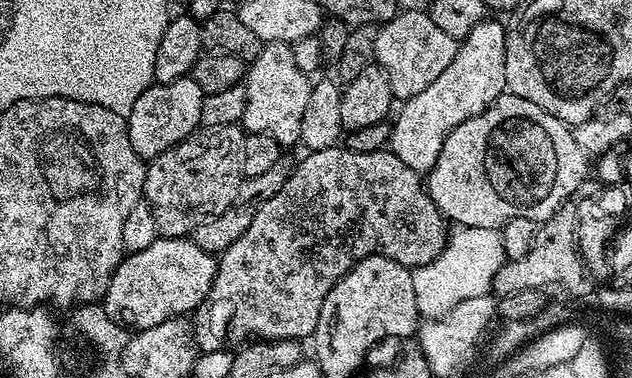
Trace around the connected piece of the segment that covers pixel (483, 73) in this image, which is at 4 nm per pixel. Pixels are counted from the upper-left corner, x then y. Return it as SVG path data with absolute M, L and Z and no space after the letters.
M486 20L475 24L466 38L460 39L455 60L443 68L443 73L419 96L411 96L400 103L389 131L388 149L392 150L407 168L418 172L432 170L443 140L471 116L483 112L505 89L505 26Z

